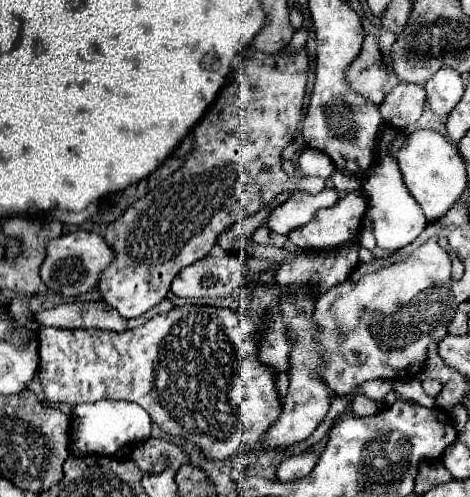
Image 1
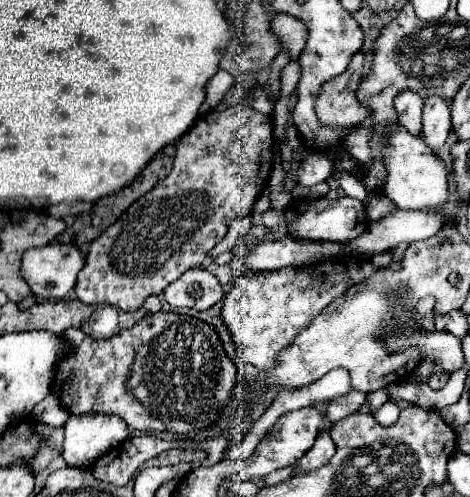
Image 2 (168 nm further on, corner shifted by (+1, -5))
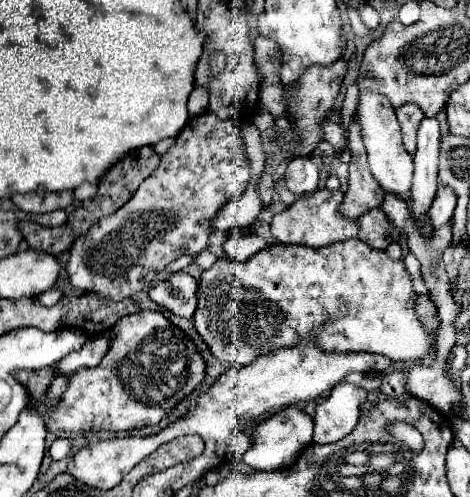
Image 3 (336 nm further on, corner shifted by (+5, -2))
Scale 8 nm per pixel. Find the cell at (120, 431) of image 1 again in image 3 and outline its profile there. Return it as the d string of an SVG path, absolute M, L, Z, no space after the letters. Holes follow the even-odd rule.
M57 438L50 446L49 454L53 460L61 460L72 453L72 447L74 447L74 439Z

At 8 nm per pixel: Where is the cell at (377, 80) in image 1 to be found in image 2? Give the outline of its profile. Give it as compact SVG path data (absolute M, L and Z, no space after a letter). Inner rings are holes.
M358 52L340 76L320 86L316 96L316 116L322 126L348 130L368 118L368 108L356 100L356 88L362 80L362 66L364 54Z

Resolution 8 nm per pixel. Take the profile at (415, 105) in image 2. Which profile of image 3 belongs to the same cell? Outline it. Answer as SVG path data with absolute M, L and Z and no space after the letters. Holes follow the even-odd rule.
M406 103L406 105L396 109L396 117L398 117L400 127L402 127L404 147L410 153L414 153L416 151L416 129L418 129L420 121L424 119L424 111L420 107L416 107L414 103Z

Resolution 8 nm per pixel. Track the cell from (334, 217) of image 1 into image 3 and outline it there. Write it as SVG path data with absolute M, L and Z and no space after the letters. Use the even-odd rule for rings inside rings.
M318 189L310 195L302 195L298 201L294 201L286 211L274 215L270 223L270 231L278 243L298 243L308 247L324 247L332 245L336 241L358 237L360 227L356 219L348 219L340 213L344 193L342 191L330 191L330 189Z

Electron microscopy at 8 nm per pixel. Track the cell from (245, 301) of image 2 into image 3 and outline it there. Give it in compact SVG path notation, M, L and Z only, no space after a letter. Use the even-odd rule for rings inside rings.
M346 239L346 241L338 241L334 245L320 247L320 249L312 249L312 247L306 247L306 245L274 243L268 249L256 253L250 261L236 263L230 257L224 257L224 259L218 259L214 263L214 267L206 269L200 275L200 281L198 281L198 309L196 309L192 319L194 319L194 327L198 329L198 333L208 343L212 355L218 357L220 361L226 361L226 363L234 365L234 367L248 365L252 359L256 359L260 355L272 353L272 351L276 351L280 347L286 347L286 345L294 345L300 337L304 337L304 333L312 333L312 337L318 339L318 345L322 349L326 349L326 351L342 351L342 353L348 353L348 351L356 351L356 353L358 351L368 351L368 353L384 355L384 357L392 359L394 363L412 363L412 361L424 359L426 355L430 355L434 351L434 335L424 331L422 325L420 325L420 319L416 317L416 291L412 289L412 285L414 285L412 277L406 271L402 261L392 261L384 251L372 249L368 243L364 243L360 239Z

